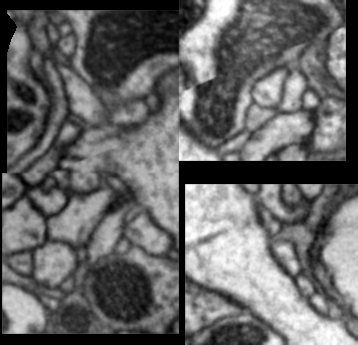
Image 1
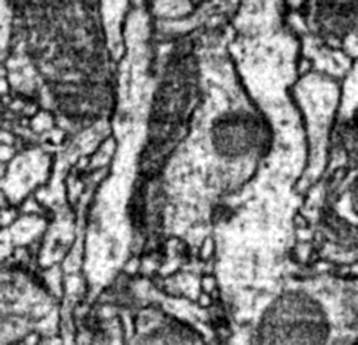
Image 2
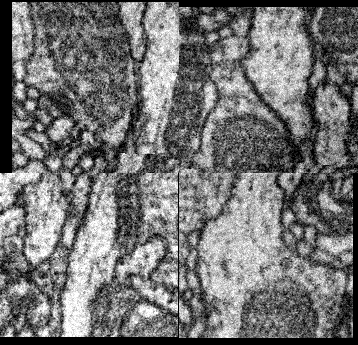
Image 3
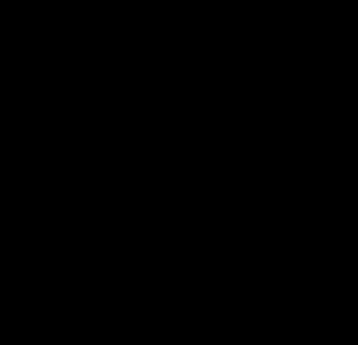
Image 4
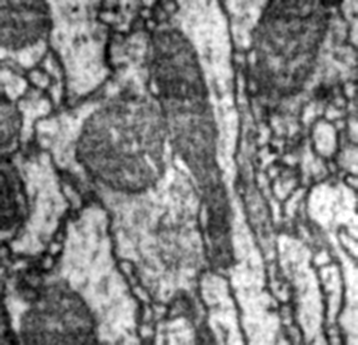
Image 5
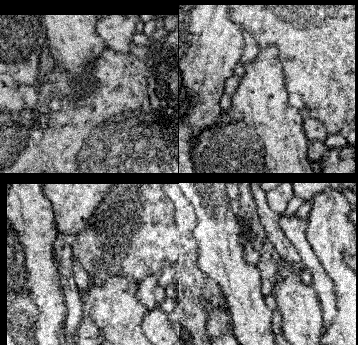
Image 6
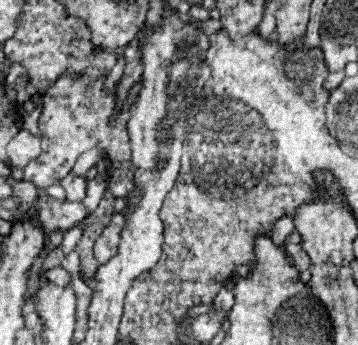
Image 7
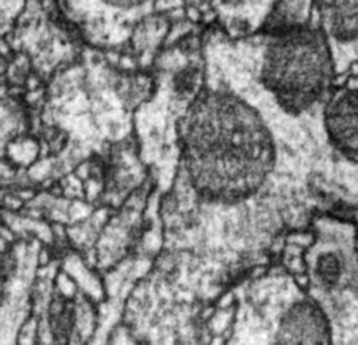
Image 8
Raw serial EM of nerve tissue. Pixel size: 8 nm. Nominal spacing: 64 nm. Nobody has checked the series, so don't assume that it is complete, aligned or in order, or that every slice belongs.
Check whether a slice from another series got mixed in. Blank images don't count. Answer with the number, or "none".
1

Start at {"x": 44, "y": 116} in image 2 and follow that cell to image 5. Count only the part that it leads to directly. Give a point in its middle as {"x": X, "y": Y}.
{"x": 324, "y": 135}

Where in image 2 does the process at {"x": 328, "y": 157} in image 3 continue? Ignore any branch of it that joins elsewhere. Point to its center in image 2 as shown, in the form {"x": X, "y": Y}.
{"x": 317, "y": 96}

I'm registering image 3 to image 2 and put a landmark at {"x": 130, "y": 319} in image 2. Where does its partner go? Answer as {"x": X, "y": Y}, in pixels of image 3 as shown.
{"x": 119, "y": 309}

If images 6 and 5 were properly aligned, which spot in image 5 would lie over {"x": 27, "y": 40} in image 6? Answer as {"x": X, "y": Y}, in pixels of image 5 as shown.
{"x": 29, "y": 26}

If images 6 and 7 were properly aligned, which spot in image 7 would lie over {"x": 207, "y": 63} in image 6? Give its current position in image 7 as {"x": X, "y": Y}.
{"x": 326, "y": 231}

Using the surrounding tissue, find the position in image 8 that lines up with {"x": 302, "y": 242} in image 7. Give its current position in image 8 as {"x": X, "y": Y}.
{"x": 302, "y": 242}

